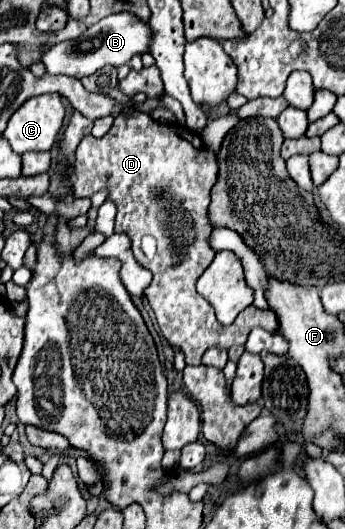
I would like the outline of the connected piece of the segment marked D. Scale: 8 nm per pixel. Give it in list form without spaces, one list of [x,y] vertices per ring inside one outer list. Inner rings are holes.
[[[135,111],[131,117],[115,117],[113,127],[103,137],[87,135],[77,151],[75,151],[75,181],[73,181],[73,195],[75,197],[93,197],[97,191],[107,189],[107,199],[117,205],[117,219],[115,219],[115,233],[125,233],[131,239],[133,255],[139,265],[147,267],[153,273],[151,285],[145,289],[145,297],[155,311],[155,319],[163,337],[177,349],[185,353],[187,365],[197,365],[203,353],[211,347],[235,347],[245,345],[247,335],[253,327],[263,327],[271,333],[279,333],[277,317],[271,309],[257,309],[249,305],[239,313],[239,317],[229,325],[221,325],[215,317],[213,307],[197,293],[195,283],[199,275],[211,265],[215,251],[209,243],[213,233],[213,223],[209,219],[209,203],[211,203],[211,187],[217,179],[217,163],[215,153],[207,149],[201,137],[179,123],[159,123],[147,113]],[[151,235],[155,239],[155,255],[147,257],[141,249],[141,239]]]

